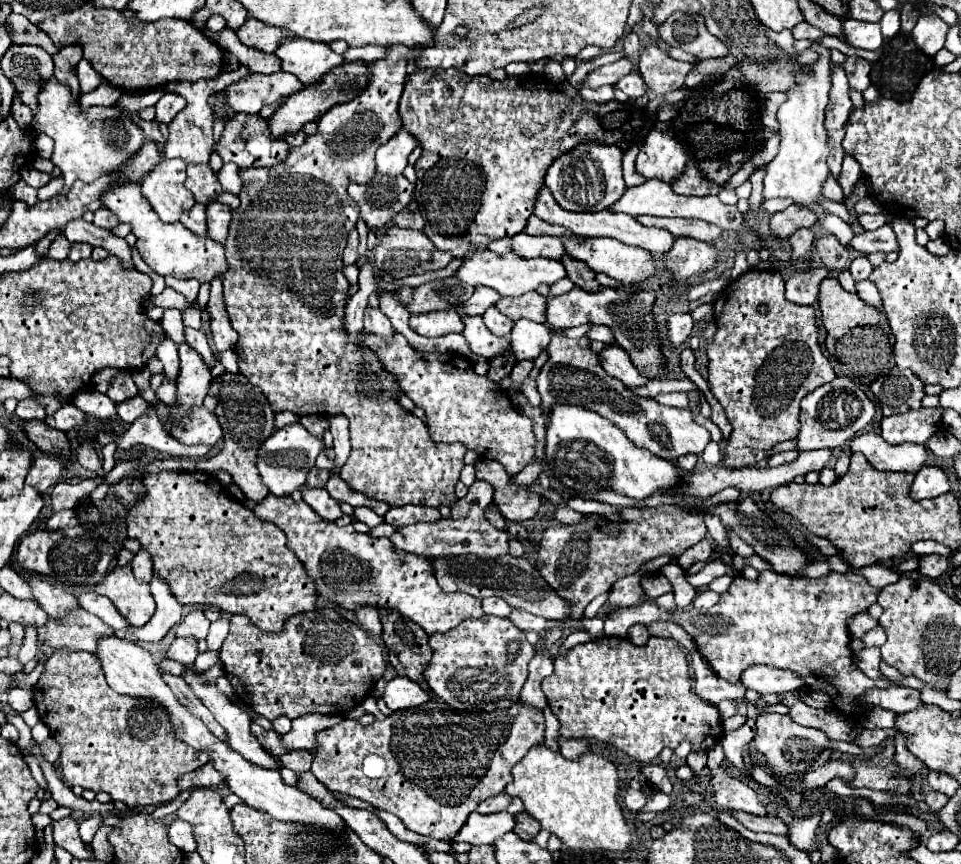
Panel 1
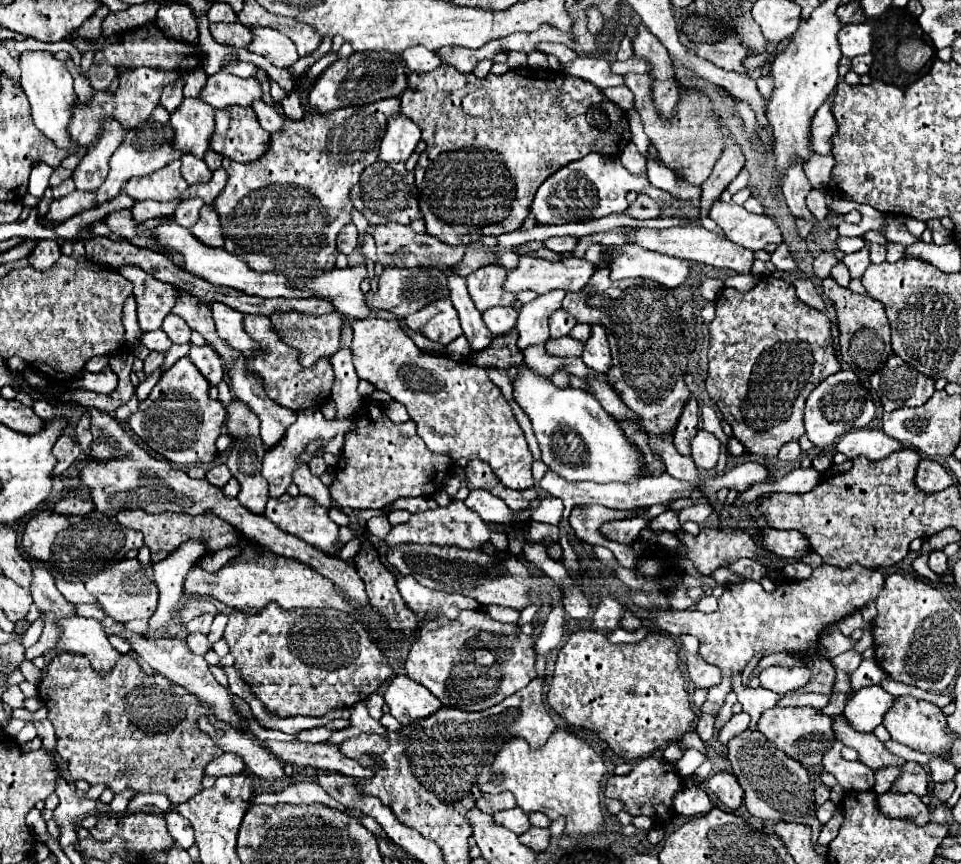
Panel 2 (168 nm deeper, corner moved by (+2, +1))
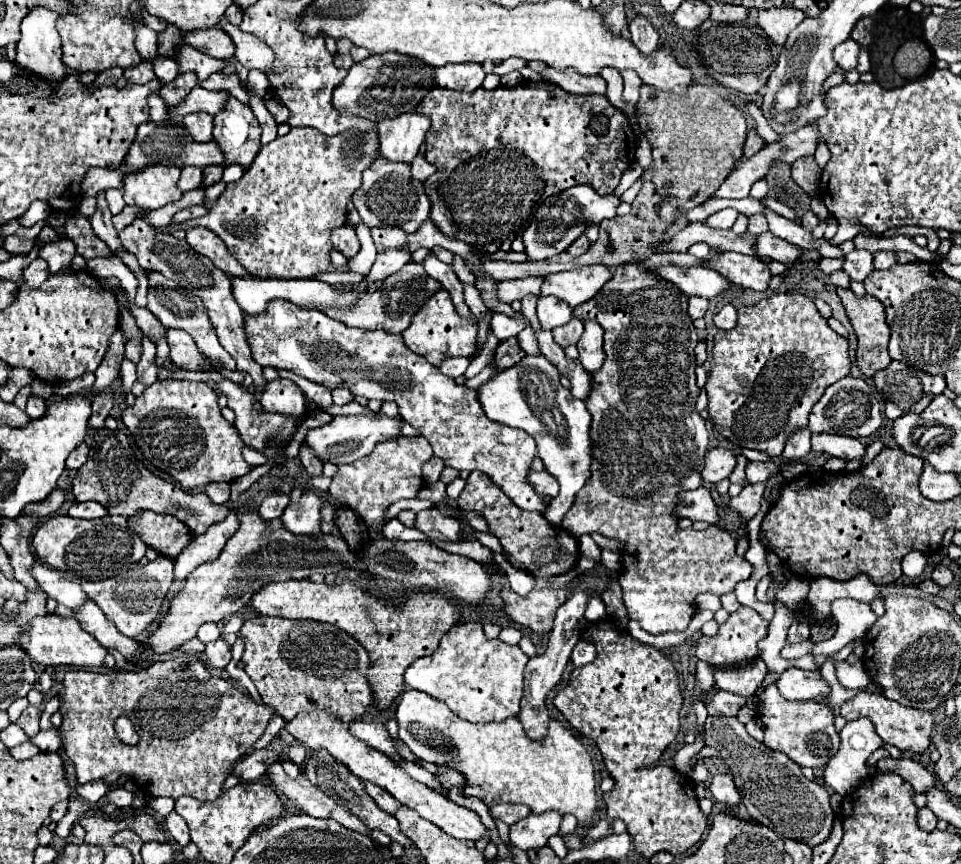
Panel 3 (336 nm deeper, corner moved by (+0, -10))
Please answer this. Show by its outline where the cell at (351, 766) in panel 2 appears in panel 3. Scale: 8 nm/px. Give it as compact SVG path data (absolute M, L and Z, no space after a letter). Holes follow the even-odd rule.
M363 782L365 784L365 790L369 792L369 796L375 800L375 804L383 810L383 812L387 812L387 814L395 814L397 812L397 808L401 806L393 796L389 796L385 790L381 790L381 788L377 788L377 786L373 786L373 784L369 784L369 782Z

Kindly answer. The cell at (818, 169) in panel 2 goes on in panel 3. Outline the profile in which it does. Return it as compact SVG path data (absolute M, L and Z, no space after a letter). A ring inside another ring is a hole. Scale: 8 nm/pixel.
M819 138L819 140L817 140L817 150L815 150L815 162L817 162L817 166L819 166L819 168L823 168L823 166L829 162L829 158L831 158L829 148L827 148L825 140L823 140L823 138Z

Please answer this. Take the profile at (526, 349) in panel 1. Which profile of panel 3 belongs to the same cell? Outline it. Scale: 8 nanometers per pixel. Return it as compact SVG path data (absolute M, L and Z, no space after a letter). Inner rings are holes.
M539 296L537 316L545 330L553 330L561 324L567 324L573 318L573 308L569 308L565 302L561 302L555 296Z

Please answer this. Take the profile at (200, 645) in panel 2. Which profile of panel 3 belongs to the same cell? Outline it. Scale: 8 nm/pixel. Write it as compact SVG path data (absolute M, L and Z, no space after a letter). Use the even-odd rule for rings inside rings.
M219 638L219 640L207 644L203 656L207 660L207 666L223 670L229 664L229 660L231 660L231 646L223 638Z

